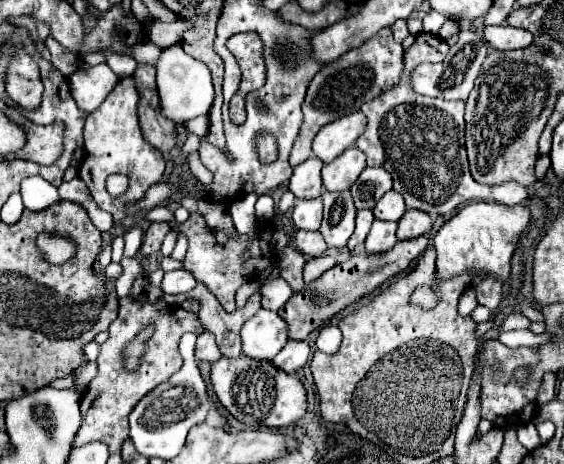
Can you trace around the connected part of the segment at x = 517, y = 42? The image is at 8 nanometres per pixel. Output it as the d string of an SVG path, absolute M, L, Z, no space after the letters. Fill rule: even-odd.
M509 24L485 26L485 36L483 38L495 50L517 50L517 48L527 48L527 46L533 44L533 34L529 30L513 28Z

